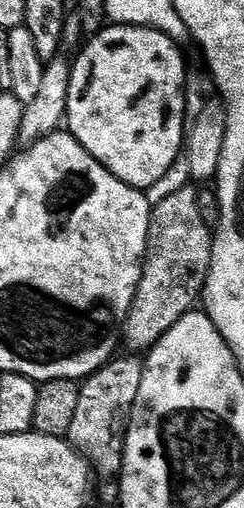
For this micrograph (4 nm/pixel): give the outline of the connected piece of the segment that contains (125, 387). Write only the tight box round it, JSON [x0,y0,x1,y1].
[65,356,141,479]

